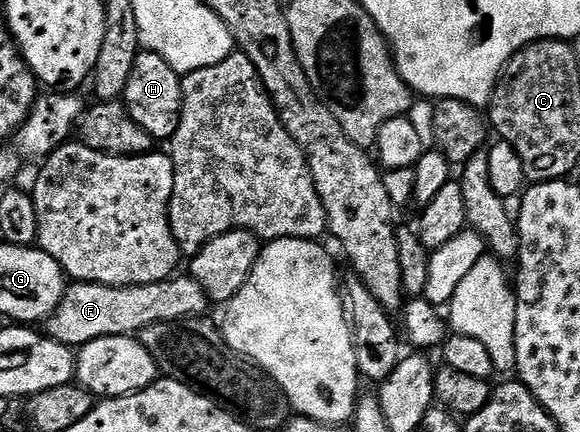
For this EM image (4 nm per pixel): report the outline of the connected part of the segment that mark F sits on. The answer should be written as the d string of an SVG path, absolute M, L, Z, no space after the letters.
M191 275L179 276L129 288L69 283L65 287L62 302L46 321L46 335L59 344L79 346L94 342L94 338L139 334L146 326L158 322L203 317L207 313L204 311L210 307L208 296Z

